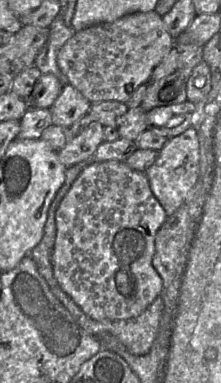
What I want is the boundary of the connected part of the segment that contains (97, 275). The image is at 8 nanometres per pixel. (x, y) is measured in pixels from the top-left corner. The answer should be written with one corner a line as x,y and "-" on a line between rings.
97,161
86,166
75,179
56,211
56,239
51,256
54,276
73,301
91,318
100,322
127,320
140,315
158,297
163,288
162,279
152,264
155,254
155,236
167,214
153,194
145,172
131,169
124,161

